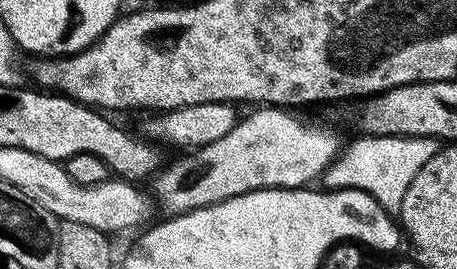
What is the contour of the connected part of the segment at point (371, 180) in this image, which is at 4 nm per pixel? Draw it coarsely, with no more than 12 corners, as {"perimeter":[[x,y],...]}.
{"perimeter":[[363,135],[323,171],[324,188],[398,212],[434,139]]}

